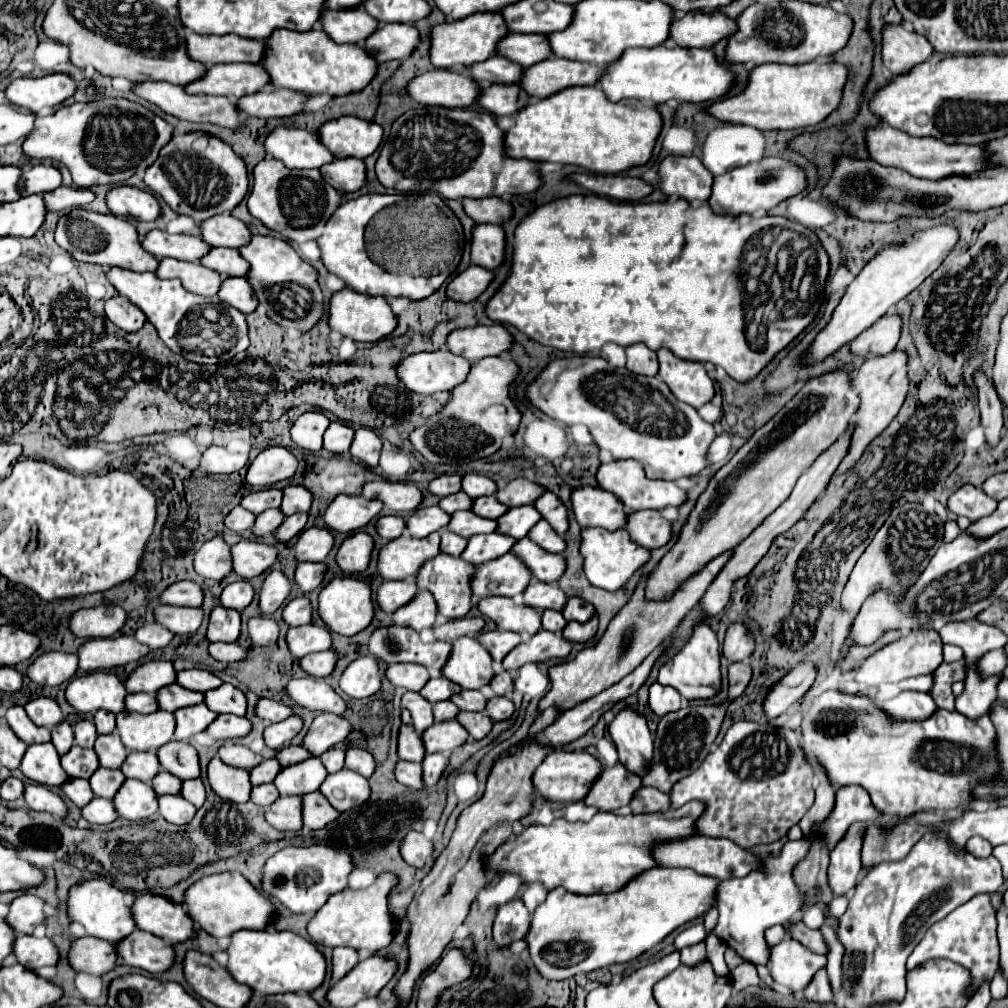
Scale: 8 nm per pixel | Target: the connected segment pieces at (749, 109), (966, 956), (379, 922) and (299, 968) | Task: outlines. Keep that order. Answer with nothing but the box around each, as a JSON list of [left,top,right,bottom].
[[706,62,848,130],[908,894,998,994],[308,872,396,952],[226,930,326,994]]

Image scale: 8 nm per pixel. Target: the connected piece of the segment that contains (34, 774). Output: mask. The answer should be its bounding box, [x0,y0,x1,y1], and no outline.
[20,742,68,786]

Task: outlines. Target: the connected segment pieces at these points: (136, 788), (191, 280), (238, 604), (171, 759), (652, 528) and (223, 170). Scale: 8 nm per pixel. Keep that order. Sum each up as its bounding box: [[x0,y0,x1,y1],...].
[[112,780,158,822],[156,258,222,296],[220,580,254,610],[158,742,200,780],[626,510,670,548],[144,132,248,222]]

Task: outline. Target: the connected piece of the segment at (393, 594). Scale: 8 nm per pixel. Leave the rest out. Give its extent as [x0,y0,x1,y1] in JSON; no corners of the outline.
[376,580,418,612]

